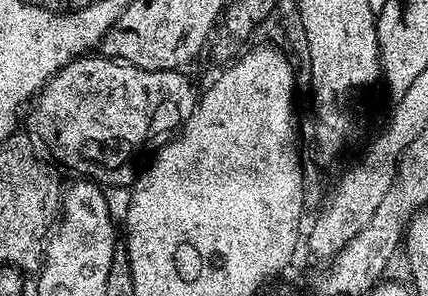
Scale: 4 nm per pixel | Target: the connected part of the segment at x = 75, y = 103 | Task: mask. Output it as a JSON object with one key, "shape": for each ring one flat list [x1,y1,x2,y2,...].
{"shape":[[102,54,81,56,68,62,36,95,29,108,30,135,42,145,46,155,56,165,64,169,72,168,80,177,94,180,96,184,108,189,126,189,135,183,135,163,138,162,143,147,158,136,170,137,193,114,197,91,191,85,190,78,183,75,187,74,179,70,141,70]]}

